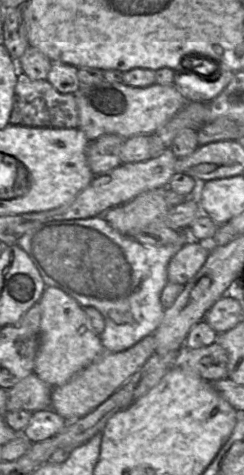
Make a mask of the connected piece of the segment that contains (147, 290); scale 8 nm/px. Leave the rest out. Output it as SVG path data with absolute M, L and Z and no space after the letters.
M94 216L85 219L71 219L63 221L50 221L46 223L39 224L32 229L28 230L18 241L17 245L23 249L36 268L38 269L44 283L46 286L57 287L67 293L69 296L74 298L80 306L82 307L94 307L103 316L105 321L105 327L103 332L99 335L101 343L106 352L122 352L126 349L132 347L137 342L139 342L145 336L152 334L155 329L159 326L163 314L164 308L160 301L160 295L163 288L167 285L167 267L171 258L186 244L186 236L180 233L178 241L175 244L166 246L151 246L144 245L134 240L133 238L123 235L117 230L115 230L104 218L103 216Z

